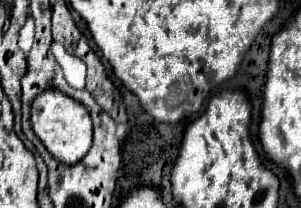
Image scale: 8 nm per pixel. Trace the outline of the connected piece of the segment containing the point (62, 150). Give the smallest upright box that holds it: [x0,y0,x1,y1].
[31,88,93,164]

